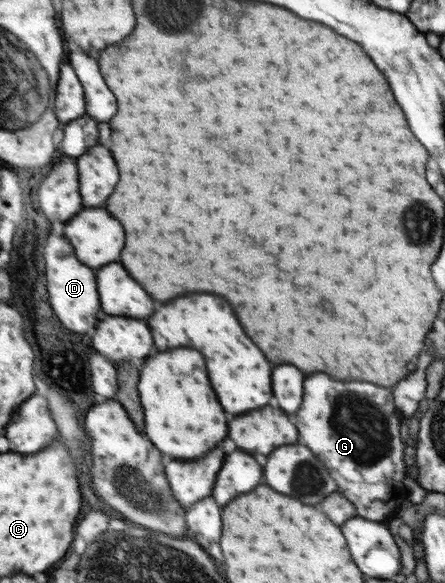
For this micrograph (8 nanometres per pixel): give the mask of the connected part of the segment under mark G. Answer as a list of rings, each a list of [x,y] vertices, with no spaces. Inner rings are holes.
[[[315,373],[307,379],[303,405],[295,419],[299,419],[299,431],[303,431],[299,443],[311,447],[331,467],[331,475],[339,479],[339,493],[357,507],[359,517],[383,521],[383,517],[401,507],[408,488],[399,431],[403,417],[393,405],[391,389],[373,383],[343,383]],[[391,497],[393,507],[389,507]]]

